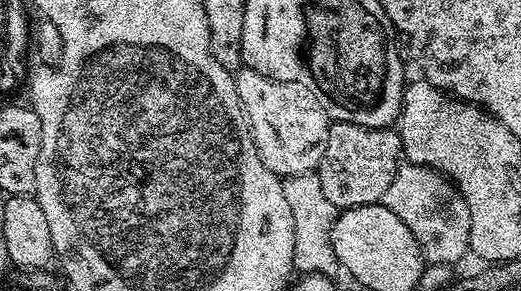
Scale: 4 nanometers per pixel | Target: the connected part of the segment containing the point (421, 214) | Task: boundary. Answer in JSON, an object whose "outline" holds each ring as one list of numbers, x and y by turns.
{"outline":[[401,162,382,202,414,233,414,241,418,241,420,252,429,264,456,263,469,254,470,209,466,209,466,201,456,184,442,172,426,165]]}

